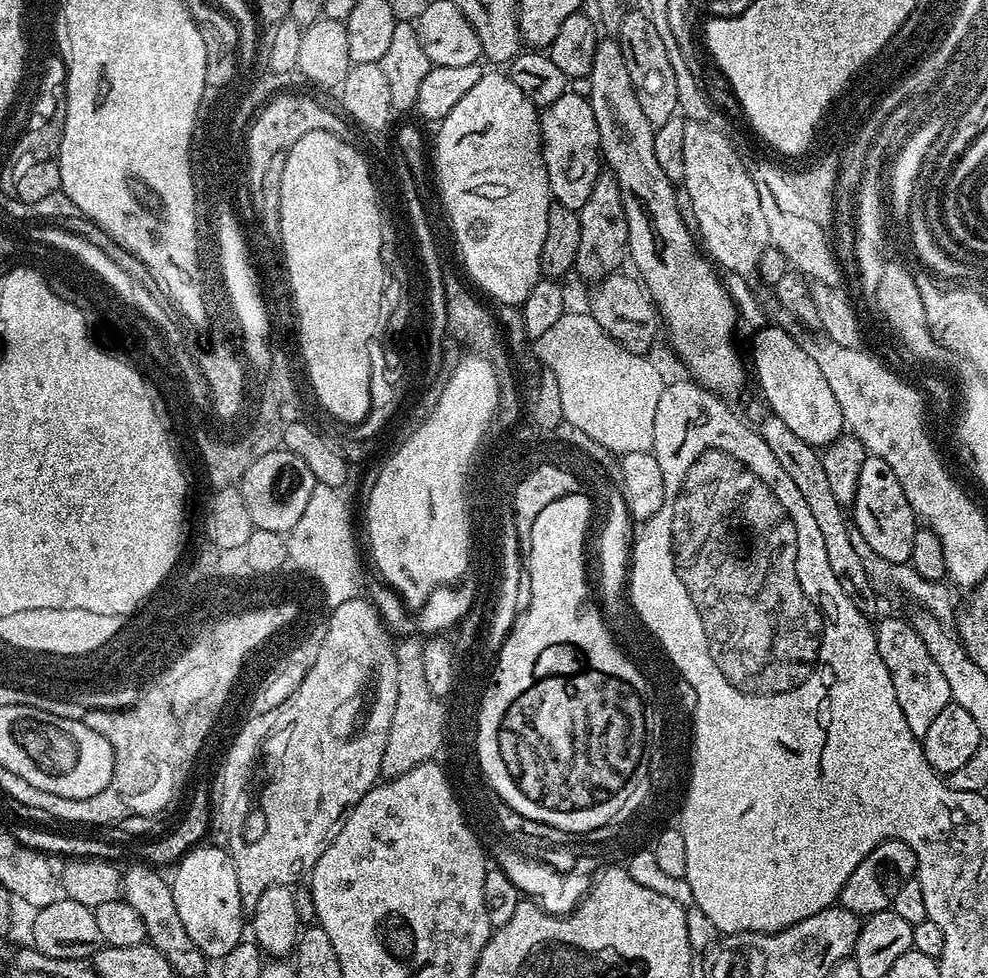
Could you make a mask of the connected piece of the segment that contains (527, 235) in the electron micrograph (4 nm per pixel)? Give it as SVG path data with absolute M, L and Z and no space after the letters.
M485 71L478 82L460 101L454 105L454 110L439 121L436 132L436 188L440 191L440 204L448 215L448 224L452 227L452 236L456 239L456 248L460 251L460 260L468 271L467 279L477 284L488 296L493 296L500 304L523 305L524 300L534 290L534 286L542 279L540 259L542 258L542 242L546 242L546 218L550 214L550 206L554 203L550 182L546 174L544 147L540 145L540 118L542 112L530 98L503 71Z

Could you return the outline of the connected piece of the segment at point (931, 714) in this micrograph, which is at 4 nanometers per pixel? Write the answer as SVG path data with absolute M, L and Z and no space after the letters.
M888 616L881 624L875 625L878 654L882 654L882 662L886 662L886 670L890 670L890 682L894 682L894 694L898 694L898 706L902 706L902 715L906 718L910 730L918 738L923 738L926 730L930 730L934 718L951 701L950 686L942 670L938 670L934 658L930 658L930 650L918 638L907 619L899 620L896 616Z

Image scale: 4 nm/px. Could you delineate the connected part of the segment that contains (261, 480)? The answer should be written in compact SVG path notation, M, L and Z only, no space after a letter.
M276 452L262 455L248 466L240 479L242 501L249 511L253 529L261 528L277 534L291 532L298 518L302 518L302 510L306 510L306 501L316 484L314 474L310 474L310 466L306 466L302 458Z

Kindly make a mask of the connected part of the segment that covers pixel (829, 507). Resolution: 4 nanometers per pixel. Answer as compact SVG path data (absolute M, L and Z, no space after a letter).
M765 414L760 424L758 423L758 431L766 446L770 446L774 458L778 458L782 470L786 470L789 478L794 478L794 486L798 486L806 506L810 506L810 514L814 514L814 522L818 522L818 530L822 530L822 542L826 542L826 558L830 561L830 570L834 570L834 578L838 578L842 590L846 590L850 602L854 602L860 612L872 614L876 608L876 592L872 589L872 580L868 577L867 570L864 569L864 560L856 549L857 541L850 527L849 517L838 498L834 498L826 479L821 453L813 445L802 442L802 438L798 438L798 434L794 434L794 430L790 430L790 426L786 426L786 422L782 422L782 418L777 416Z

